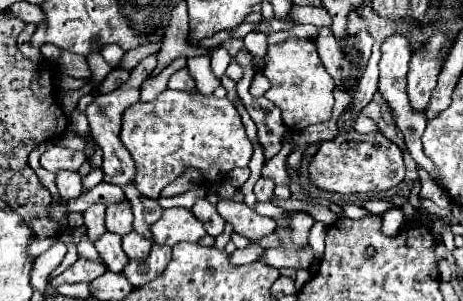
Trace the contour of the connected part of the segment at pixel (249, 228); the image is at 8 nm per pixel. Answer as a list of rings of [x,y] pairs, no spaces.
[[[220,198],[220,202],[216,204],[216,210],[232,226],[234,232],[238,232],[250,240],[272,234],[276,228],[276,222],[272,218],[264,218],[264,216],[256,214],[244,202],[232,202],[228,198]]]

